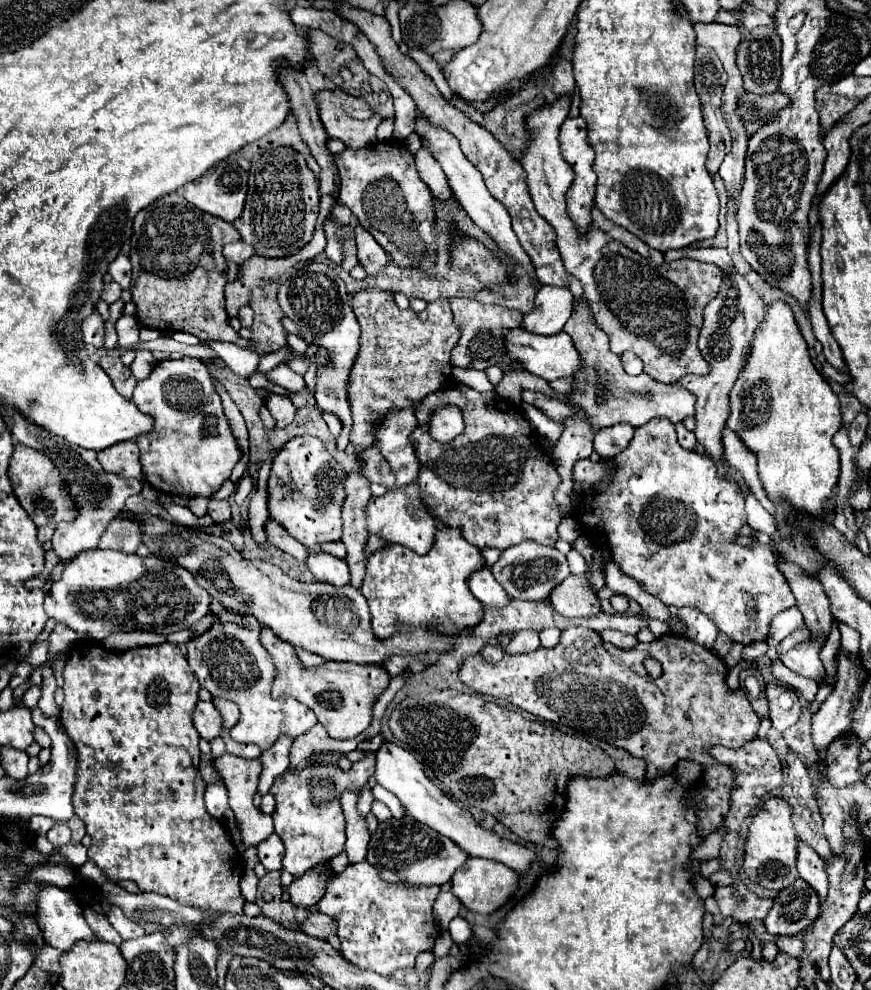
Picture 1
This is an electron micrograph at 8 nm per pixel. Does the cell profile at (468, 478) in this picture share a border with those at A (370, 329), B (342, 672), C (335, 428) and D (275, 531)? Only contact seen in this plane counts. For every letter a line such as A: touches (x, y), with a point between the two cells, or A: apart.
A: touches (432, 393)
B: apart
C: apart
D: apart

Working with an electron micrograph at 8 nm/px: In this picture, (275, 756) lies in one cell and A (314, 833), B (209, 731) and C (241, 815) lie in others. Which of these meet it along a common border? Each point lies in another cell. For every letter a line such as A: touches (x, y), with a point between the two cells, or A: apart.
A: touches (277, 777)
B: apart
C: touches (260, 773)

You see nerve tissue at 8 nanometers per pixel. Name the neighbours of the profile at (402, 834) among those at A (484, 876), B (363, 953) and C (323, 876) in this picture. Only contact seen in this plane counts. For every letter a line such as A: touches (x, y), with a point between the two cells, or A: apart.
A: touches (459, 868)
B: touches (398, 881)
C: apart

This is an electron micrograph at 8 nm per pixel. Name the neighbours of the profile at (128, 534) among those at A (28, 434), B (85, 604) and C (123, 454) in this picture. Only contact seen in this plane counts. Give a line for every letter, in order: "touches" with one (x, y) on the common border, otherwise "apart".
A: touches (105, 529)
B: touches (116, 549)
C: apart

